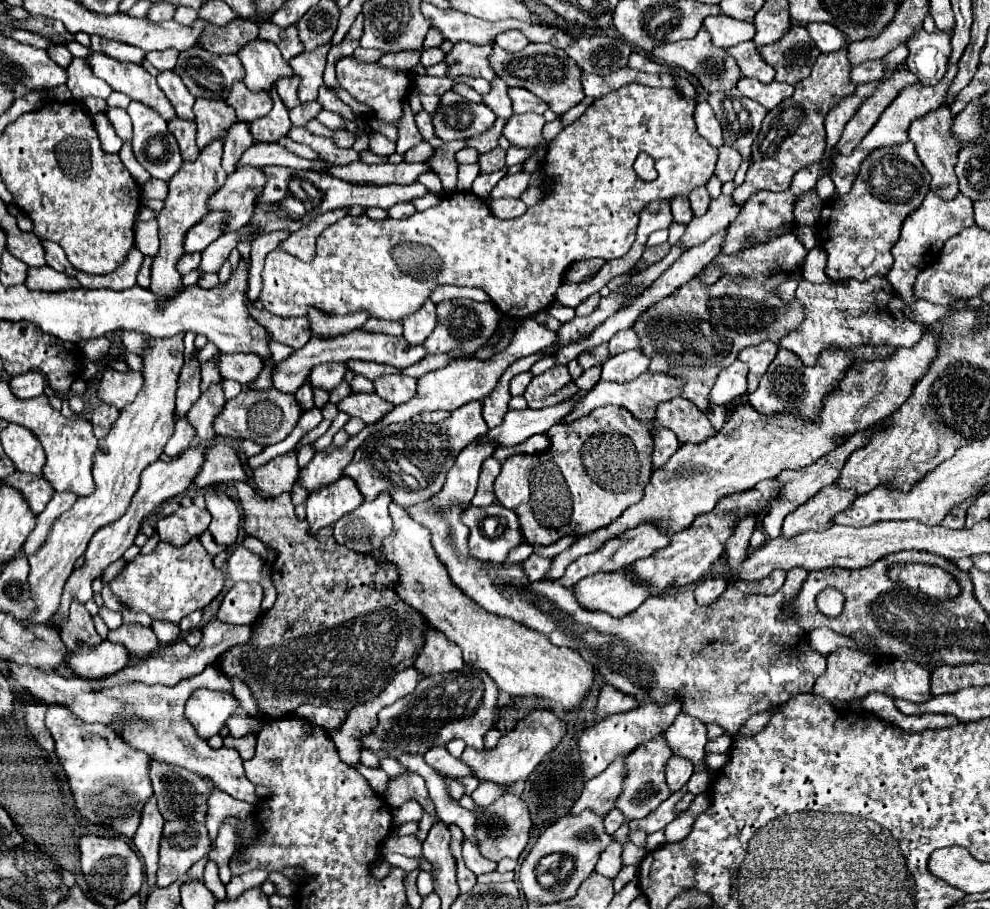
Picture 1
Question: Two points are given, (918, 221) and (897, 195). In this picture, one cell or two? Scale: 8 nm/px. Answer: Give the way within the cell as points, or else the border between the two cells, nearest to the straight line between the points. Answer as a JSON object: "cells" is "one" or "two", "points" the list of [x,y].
{"cells":"two","points":[[887,277],[889,270],[891,270],[894,264],[892,249],[899,241],[902,225],[909,214],[916,212],[917,208],[921,207],[930,189]]}

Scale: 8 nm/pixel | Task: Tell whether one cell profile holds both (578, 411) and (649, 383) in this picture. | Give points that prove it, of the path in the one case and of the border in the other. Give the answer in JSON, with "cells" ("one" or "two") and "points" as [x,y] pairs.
{"cells":"one","points":[[586,407]]}

